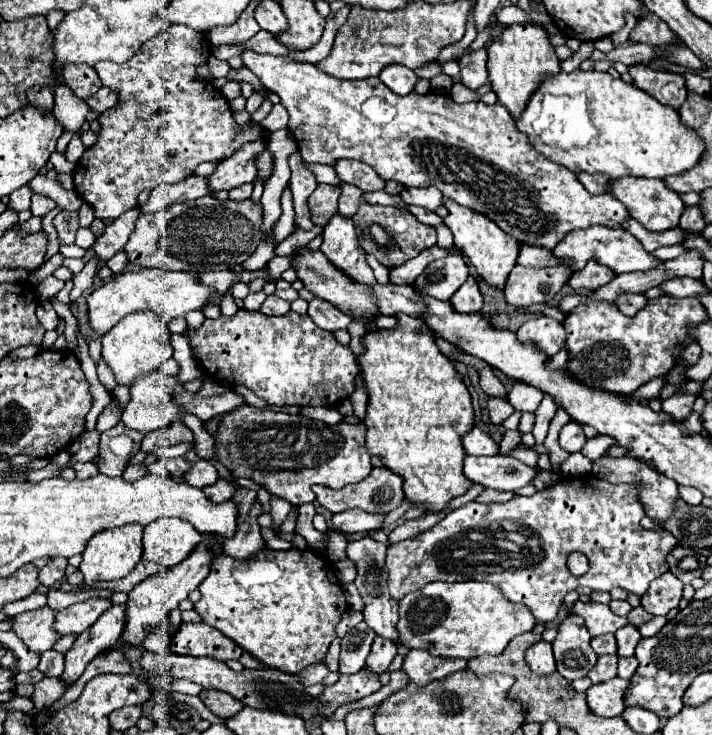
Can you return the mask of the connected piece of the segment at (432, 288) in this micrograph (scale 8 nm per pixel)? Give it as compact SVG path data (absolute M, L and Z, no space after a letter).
M448 255L432 261L422 275L414 281L416 289L428 297L450 301L452 295L462 287L468 279L468 267L462 255Z

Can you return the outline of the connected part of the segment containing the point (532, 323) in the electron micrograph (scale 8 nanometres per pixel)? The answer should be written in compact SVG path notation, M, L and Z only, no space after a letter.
M552 317L530 319L516 331L516 335L520 343L532 343L548 357L556 355L564 347L564 339L566 339L562 323L558 323Z

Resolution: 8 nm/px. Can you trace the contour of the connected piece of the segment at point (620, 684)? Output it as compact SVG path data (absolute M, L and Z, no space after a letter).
M610 679L606 683L596 683L586 691L586 703L592 713L602 717L614 717L624 711L624 691L628 681L624 679Z

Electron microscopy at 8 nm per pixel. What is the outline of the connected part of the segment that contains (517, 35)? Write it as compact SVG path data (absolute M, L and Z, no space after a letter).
M510 25L508 31L496 43L488 47L488 79L492 91L498 95L498 101L508 107L510 115L520 119L526 103L534 95L534 91L542 85L544 75L558 75L560 61L552 55L552 45L546 33L536 25Z

